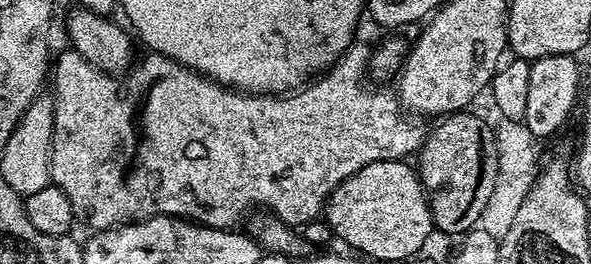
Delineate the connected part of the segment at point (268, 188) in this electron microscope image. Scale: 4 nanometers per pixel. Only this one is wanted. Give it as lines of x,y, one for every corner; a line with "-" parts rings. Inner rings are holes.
360,42
353,43
348,51
343,52
340,59
323,73
319,78
313,79
311,82
304,85
302,88
297,88
287,94
257,94
255,92
242,92
234,88
226,88
222,84
217,84
215,80
210,80
208,77
203,76
200,72
195,72
193,68
188,68
184,64
179,64
178,61
172,60
169,56
158,56
155,54
148,54
144,61
141,59
127,74
116,75
111,72
103,72
100,68
96,68
90,62
86,62
86,58
82,58
82,54
71,50
65,50
60,57
55,57
54,60
54,80
56,76
56,92
54,91
54,103
56,109
54,110
54,134
52,135
52,178
51,183
58,185
61,190
66,194
66,198
70,198
70,206
74,206
74,214
77,221
86,223
92,227
92,230
103,230
105,228
117,228
120,224
134,224
138,220
148,220
151,216
178,216
182,220
190,220
197,224
205,224
207,228
231,228
235,229
240,226
240,223
253,210
267,210
271,215
277,216
282,222
291,224
293,226
303,226
310,221
317,219
325,211
328,199
332,196
332,191
335,190
342,182
346,182
346,178
350,178
354,174
358,174
358,170
362,170
362,166
370,166
374,162
382,162
383,160
404,160
408,155
419,153
420,148
423,147
426,139
426,128
423,128
406,111
403,104
400,102
399,95
395,91
392,92
388,86
377,86
370,79
369,60
372,57
372,48
369,45
360,44

